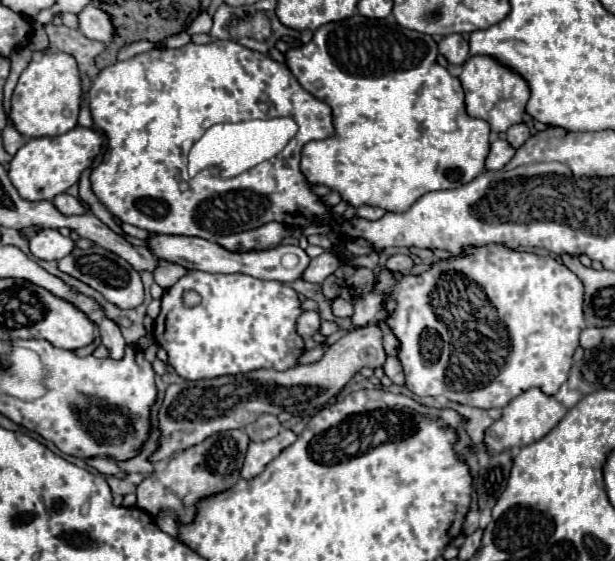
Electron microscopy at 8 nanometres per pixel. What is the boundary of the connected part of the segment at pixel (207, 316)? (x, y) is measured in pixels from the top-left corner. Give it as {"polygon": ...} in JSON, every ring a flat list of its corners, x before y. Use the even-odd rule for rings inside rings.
{"polygon":[[188,270,172,288,162,296,162,312,154,320,154,340,168,352,168,364,184,380,216,378,224,374,246,374,260,368,290,370,298,366,298,358,304,354,304,338,296,332,302,306,296,290,282,282,266,282,246,274,208,274,200,270],[196,290,202,296,202,304,186,308,182,304,182,292]]}

